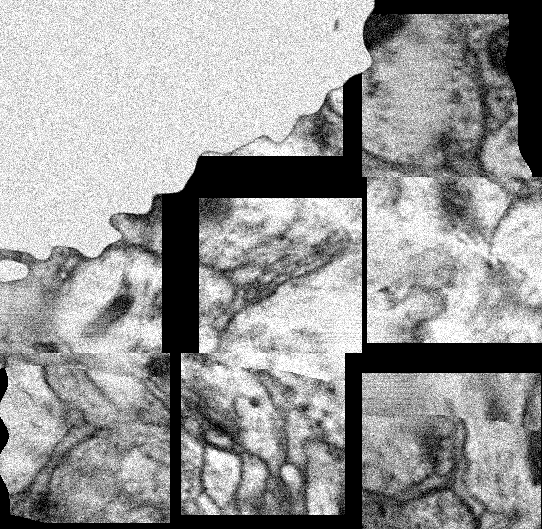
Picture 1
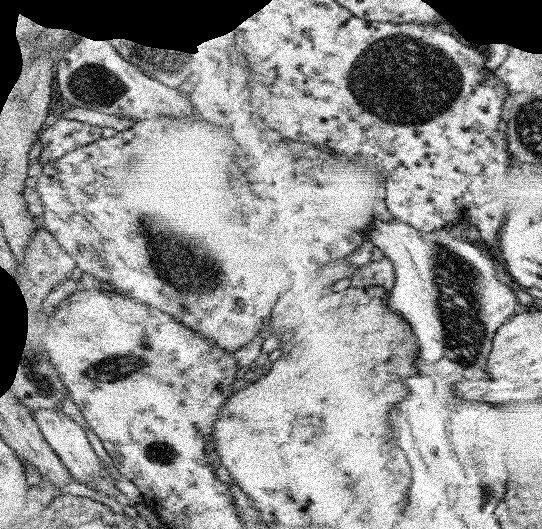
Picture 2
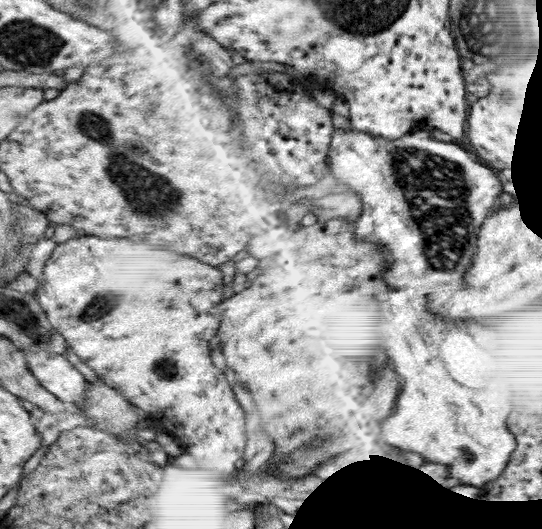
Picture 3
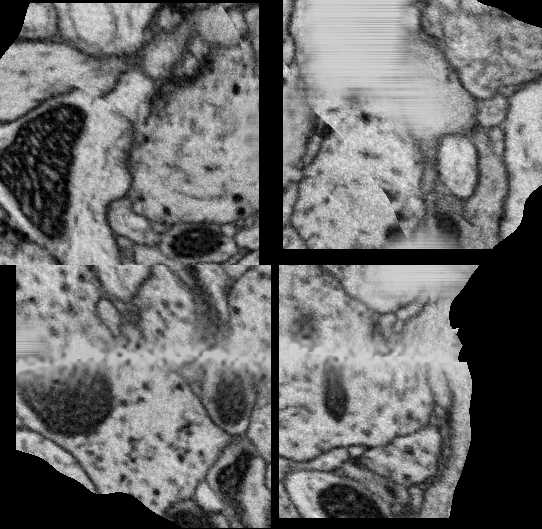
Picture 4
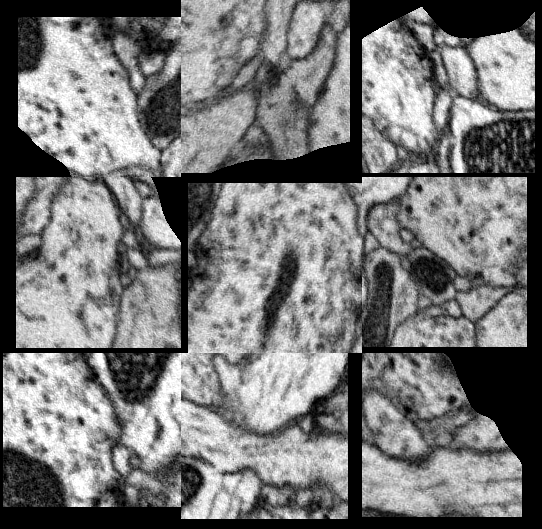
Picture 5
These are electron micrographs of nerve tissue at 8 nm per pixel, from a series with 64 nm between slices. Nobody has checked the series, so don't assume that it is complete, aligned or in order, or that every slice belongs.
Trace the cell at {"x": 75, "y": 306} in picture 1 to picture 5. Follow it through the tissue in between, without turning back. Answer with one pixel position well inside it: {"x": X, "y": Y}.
{"x": 31, "y": 336}

